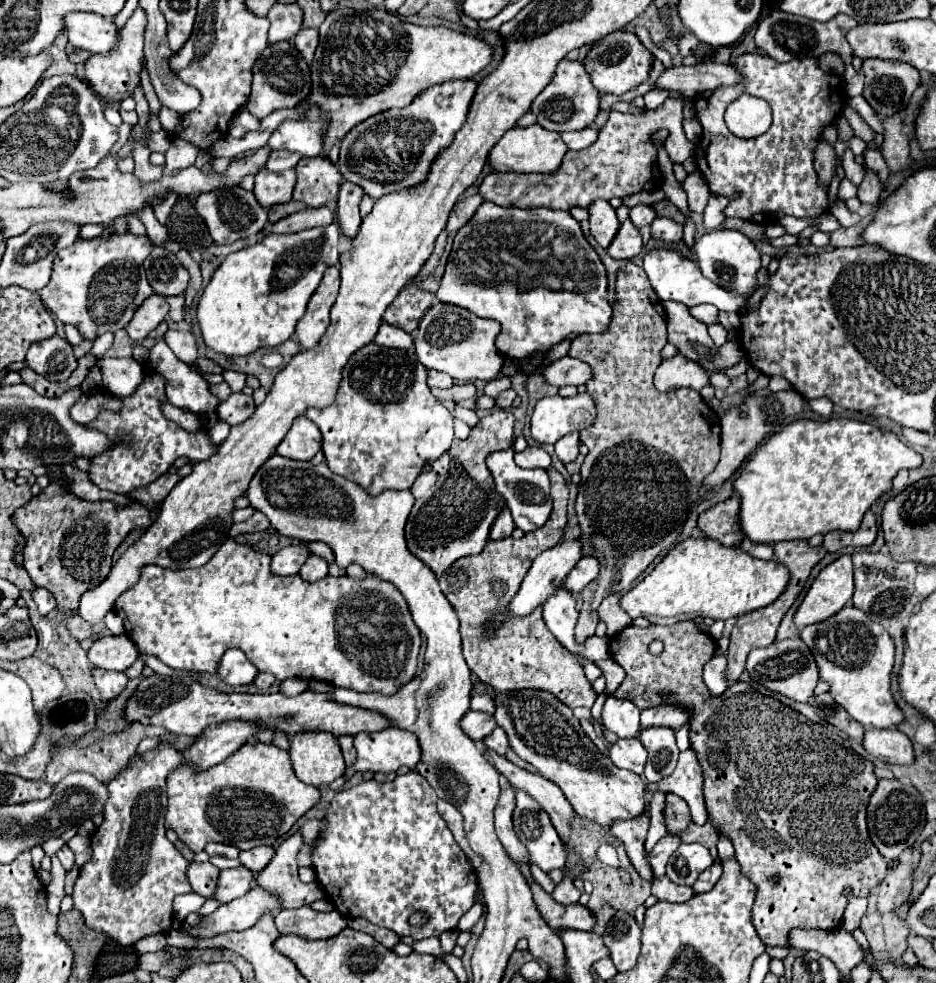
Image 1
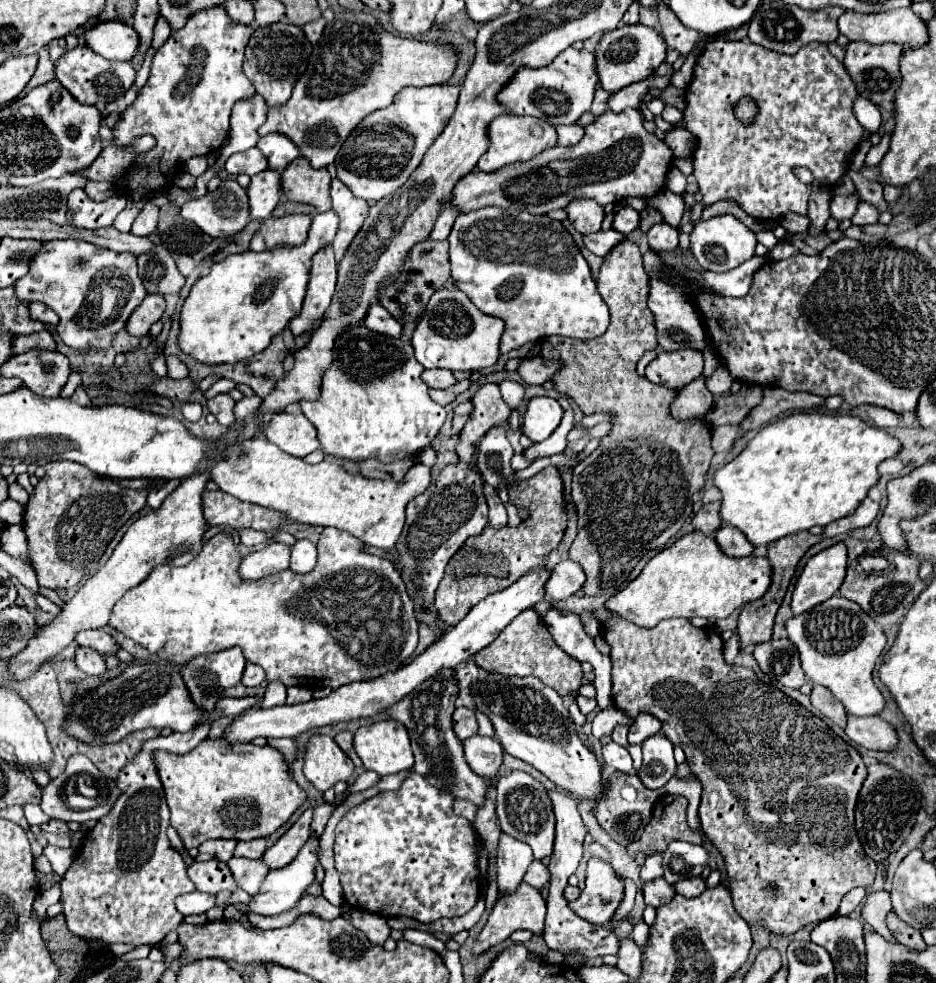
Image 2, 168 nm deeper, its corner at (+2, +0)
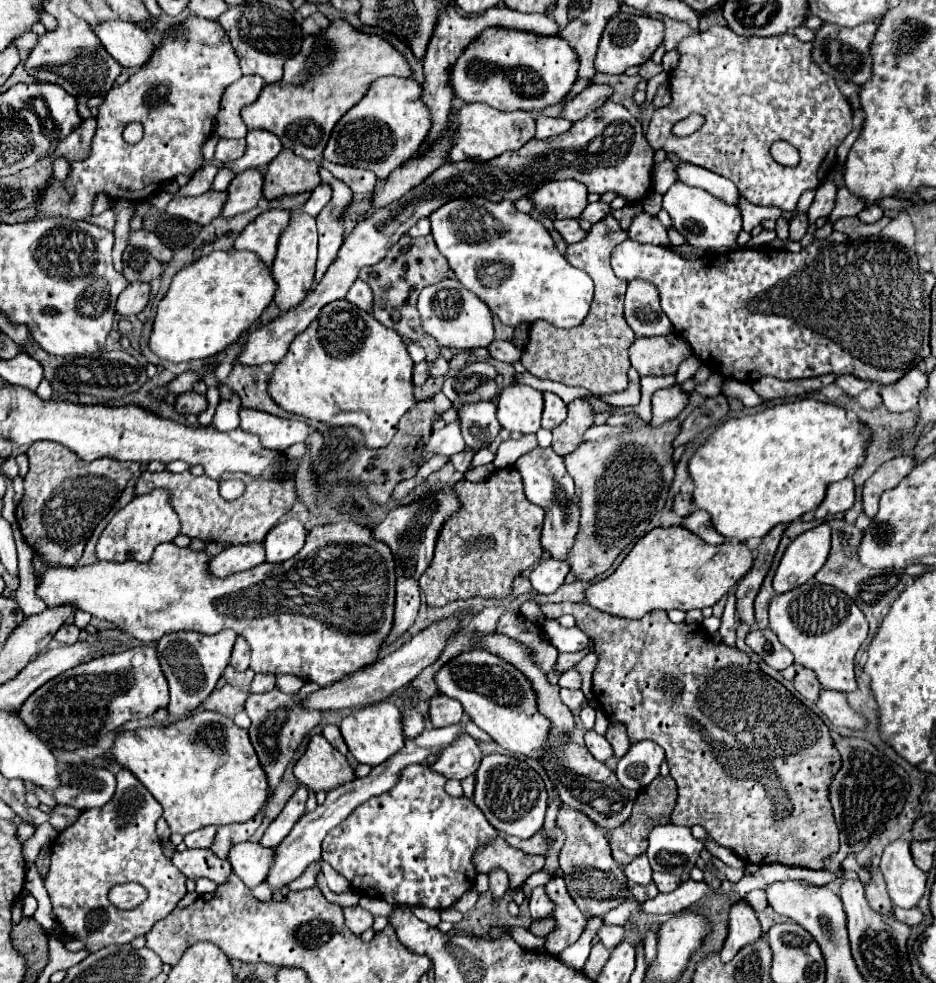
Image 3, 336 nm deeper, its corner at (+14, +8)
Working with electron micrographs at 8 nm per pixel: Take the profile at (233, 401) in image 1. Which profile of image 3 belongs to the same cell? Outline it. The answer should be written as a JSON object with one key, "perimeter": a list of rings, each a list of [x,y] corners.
{"perimeter":[[[194,390],[186,392],[186,394],[180,394],[174,402],[174,410],[180,412],[180,414],[200,414],[206,410],[206,396],[202,394],[196,394]]]}

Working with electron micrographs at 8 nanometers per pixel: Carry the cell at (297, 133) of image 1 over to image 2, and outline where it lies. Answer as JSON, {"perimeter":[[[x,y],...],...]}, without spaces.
{"perimeter":[[[268,134],[260,138],[258,148],[268,158],[272,170],[282,170],[300,156],[300,150],[296,148],[296,144],[292,144],[292,140],[280,134]]]}

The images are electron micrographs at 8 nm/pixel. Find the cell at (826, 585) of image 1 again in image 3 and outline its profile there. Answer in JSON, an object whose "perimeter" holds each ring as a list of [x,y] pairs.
{"perimeter":[[[822,522],[820,526],[802,532],[786,548],[780,566],[774,574],[772,588],[776,594],[788,592],[804,582],[808,582],[826,562],[830,552],[830,526]]]}

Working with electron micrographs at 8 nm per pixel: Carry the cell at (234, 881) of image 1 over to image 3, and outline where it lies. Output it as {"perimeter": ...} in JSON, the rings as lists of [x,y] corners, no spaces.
{"perimeter":[[[242,842],[230,850],[228,860],[232,870],[240,876],[240,880],[248,888],[256,888],[268,876],[268,868],[272,866],[274,848],[264,848],[262,844]]]}

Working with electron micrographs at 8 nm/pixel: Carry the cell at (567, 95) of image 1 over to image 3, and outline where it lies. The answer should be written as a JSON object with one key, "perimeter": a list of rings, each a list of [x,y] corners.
{"perimeter":[[[484,28],[482,36],[462,52],[456,66],[450,70],[450,84],[454,96],[462,102],[484,102],[496,110],[542,110],[546,106],[558,104],[566,98],[572,84],[578,78],[578,56],[566,40],[560,36],[536,36],[532,32],[510,30],[510,28]]]}

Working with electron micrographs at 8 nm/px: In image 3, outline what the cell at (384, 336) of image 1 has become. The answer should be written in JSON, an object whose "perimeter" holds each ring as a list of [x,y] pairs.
{"perimeter":[[[356,280],[356,284],[352,284],[348,296],[346,296],[352,304],[356,304],[358,308],[370,312],[372,310],[372,290],[368,288],[368,284],[364,284],[364,280]]]}

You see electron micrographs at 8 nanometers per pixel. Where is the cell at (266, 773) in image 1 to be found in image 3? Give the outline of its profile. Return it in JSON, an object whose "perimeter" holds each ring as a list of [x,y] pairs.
{"perimeter":[[[212,710],[196,712],[166,726],[118,732],[110,756],[146,786],[162,804],[170,830],[182,836],[210,824],[246,822],[264,808],[270,796],[248,730],[238,728],[232,718]]]}

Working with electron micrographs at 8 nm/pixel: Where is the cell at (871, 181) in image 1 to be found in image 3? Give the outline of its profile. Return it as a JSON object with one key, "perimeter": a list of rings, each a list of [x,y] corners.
{"perimeter":[[[826,180],[816,190],[814,202],[808,208],[808,220],[810,220],[810,224],[814,224],[822,216],[828,216],[832,212],[832,208],[834,208],[834,200],[836,200],[836,184],[832,180]]]}

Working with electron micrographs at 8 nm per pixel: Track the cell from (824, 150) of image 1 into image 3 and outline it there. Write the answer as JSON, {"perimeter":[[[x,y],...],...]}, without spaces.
{"perimeter":[[[798,214],[798,216],[790,222],[790,240],[800,242],[800,240],[802,240],[802,236],[806,234],[806,230],[808,230],[806,214]]]}

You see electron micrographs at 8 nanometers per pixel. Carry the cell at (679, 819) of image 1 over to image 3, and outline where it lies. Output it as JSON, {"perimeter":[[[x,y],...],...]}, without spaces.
{"perimeter":[[[658,776],[650,786],[646,786],[644,790],[638,792],[636,800],[634,800],[634,810],[630,814],[630,820],[624,822],[620,828],[616,828],[616,832],[610,834],[610,848],[612,848],[612,856],[614,860],[618,860],[620,864],[630,864],[636,856],[644,854],[648,848],[648,834],[654,826],[658,824],[668,824],[670,822],[670,814],[672,808],[676,806],[676,782],[672,780],[672,776]]]}

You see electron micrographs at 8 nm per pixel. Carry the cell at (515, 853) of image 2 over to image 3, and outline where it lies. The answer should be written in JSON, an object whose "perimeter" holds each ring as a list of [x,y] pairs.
{"perimeter":[[[492,870],[490,872],[490,888],[492,888],[494,904],[498,904],[508,890],[508,876],[504,870]]]}

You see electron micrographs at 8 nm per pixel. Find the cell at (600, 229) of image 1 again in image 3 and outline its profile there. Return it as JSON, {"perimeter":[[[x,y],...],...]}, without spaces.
{"perimeter":[[[548,180],[528,196],[534,204],[534,210],[548,214],[552,220],[558,218],[578,218],[586,208],[588,190],[576,180]]]}

